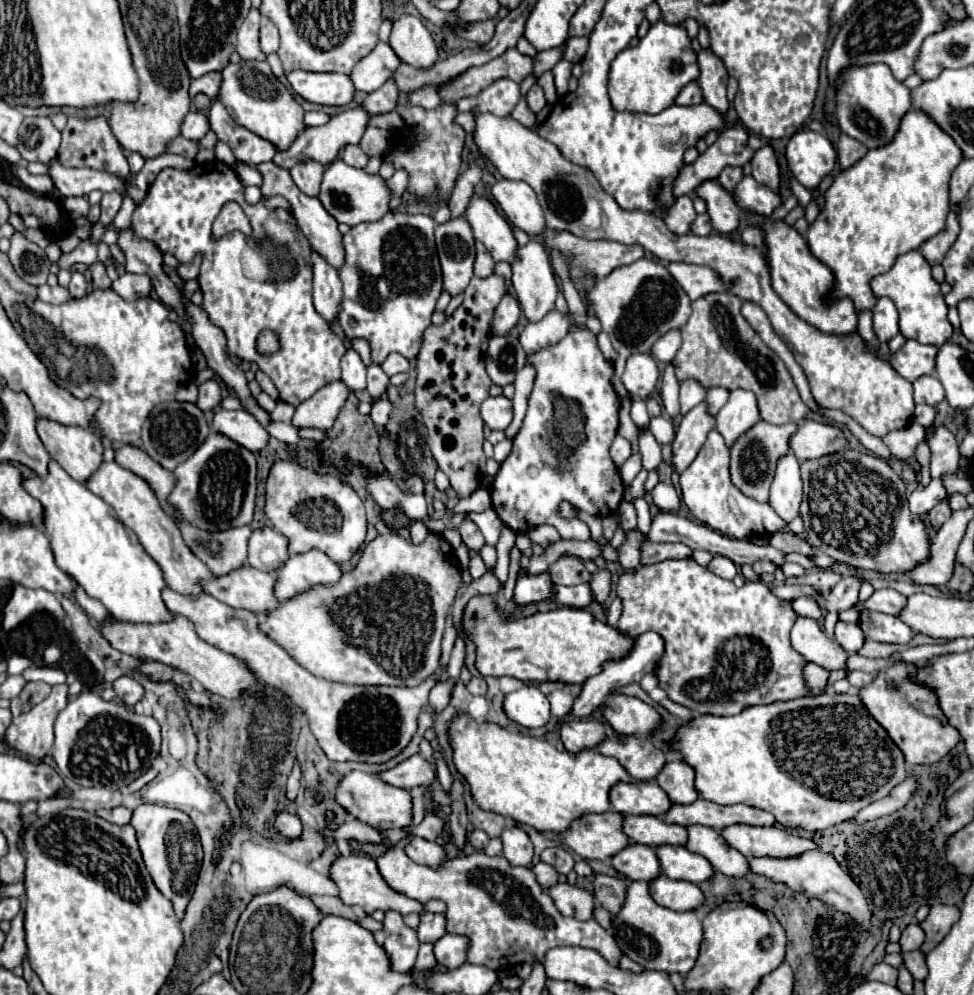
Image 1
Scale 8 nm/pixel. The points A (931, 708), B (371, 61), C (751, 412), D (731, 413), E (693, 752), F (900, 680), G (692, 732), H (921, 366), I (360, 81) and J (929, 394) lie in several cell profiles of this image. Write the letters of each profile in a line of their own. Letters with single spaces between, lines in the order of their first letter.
A F
B I
C D
E G
H
J

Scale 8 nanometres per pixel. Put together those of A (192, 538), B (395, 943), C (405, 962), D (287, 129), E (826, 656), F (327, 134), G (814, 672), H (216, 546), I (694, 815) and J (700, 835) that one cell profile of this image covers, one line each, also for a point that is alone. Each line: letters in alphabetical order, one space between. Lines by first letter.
A H
B C
D
E
F
G
I
J

